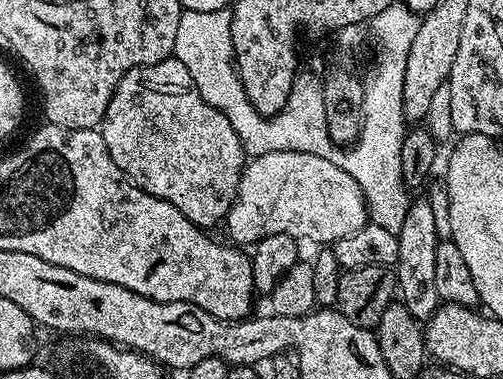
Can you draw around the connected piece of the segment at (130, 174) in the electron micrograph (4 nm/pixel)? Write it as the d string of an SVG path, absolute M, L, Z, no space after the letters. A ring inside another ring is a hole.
M174 57L162 59L157 65L135 67L129 73L125 73L125 77L121 77L121 81L109 101L109 109L103 118L101 130L105 141L105 149L109 153L109 157L113 157L117 169L125 172L128 179L132 183L136 183L145 193L149 193L161 201L169 201L169 205L173 205L173 209L181 209L181 213L185 213L185 217L189 221L193 221L197 226L204 229L212 229L211 227L217 226L218 223L220 226L226 220L229 209L235 204L237 189L243 176L245 152L233 125L229 125L229 117L225 117L225 113L213 109L213 105L209 105L209 101L205 101L201 97L201 93L197 93L197 89L193 87L193 77L189 77L189 69L185 69L185 65L181 65L181 61L177 61Z

